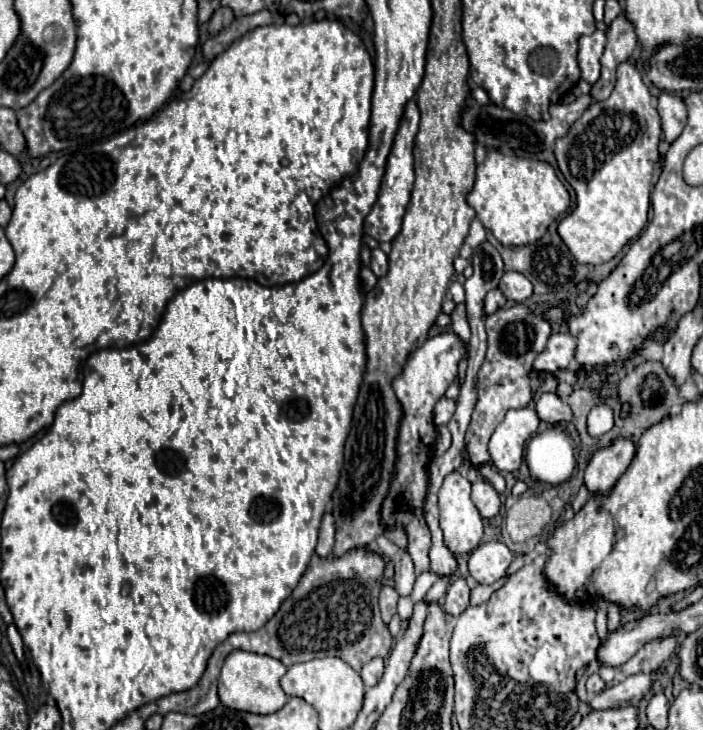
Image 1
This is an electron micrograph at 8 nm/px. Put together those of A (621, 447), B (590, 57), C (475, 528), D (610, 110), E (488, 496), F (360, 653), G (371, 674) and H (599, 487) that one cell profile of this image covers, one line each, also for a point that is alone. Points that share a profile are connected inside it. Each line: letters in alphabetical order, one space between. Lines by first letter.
A H
B
C
D
E
F
G

